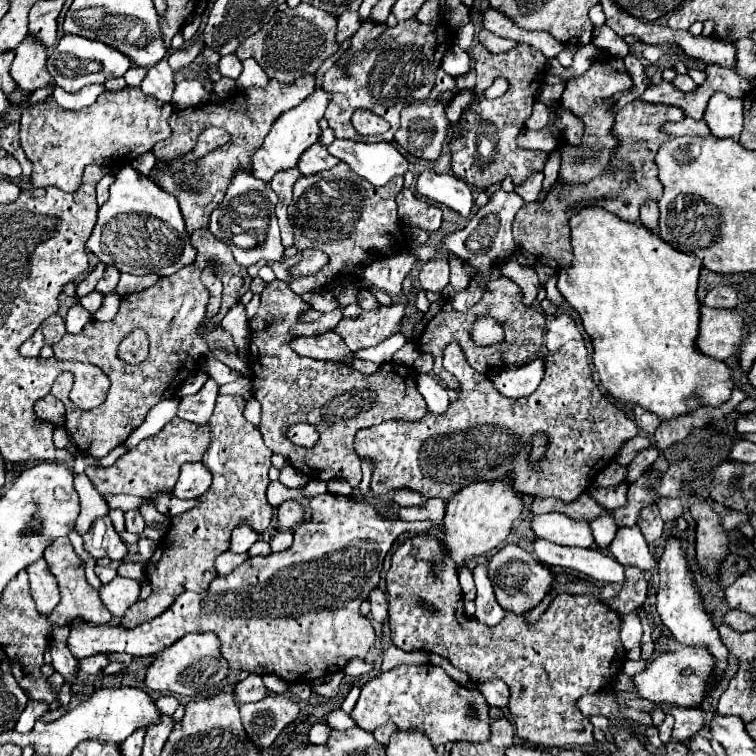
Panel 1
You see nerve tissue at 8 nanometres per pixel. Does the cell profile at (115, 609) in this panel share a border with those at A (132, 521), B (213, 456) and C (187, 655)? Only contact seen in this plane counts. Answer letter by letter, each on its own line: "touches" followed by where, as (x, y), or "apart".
A: apart
B: touches (126, 611)
C: apart

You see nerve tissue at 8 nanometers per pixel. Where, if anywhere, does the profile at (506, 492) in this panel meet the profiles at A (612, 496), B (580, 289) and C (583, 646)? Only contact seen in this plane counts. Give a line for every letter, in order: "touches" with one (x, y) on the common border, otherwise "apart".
A: apart
B: apart
C: touches (446, 552)

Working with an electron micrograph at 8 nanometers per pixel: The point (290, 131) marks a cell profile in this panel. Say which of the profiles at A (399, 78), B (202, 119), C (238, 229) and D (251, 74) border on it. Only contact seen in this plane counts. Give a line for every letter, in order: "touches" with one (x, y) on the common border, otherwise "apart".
A: touches (329, 100)
B: touches (272, 125)
C: touches (259, 178)
D: apart

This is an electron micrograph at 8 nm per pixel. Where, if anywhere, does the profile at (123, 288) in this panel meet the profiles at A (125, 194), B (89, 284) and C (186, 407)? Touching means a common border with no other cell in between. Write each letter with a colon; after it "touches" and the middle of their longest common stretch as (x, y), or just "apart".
A: touches (140, 275)
B: apart
C: apart

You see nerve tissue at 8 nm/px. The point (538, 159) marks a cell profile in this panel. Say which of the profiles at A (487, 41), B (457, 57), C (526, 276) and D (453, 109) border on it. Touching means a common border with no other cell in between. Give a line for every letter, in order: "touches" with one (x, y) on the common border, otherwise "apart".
A: touches (493, 53)
B: touches (470, 58)
C: apart
D: touches (466, 105)

